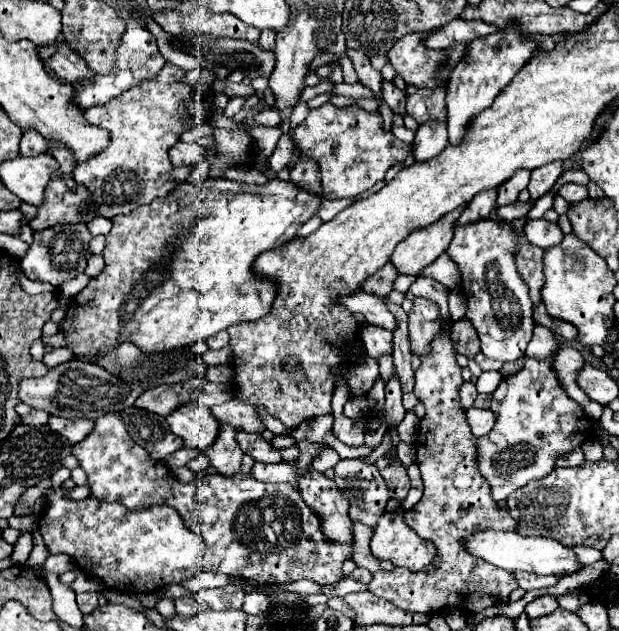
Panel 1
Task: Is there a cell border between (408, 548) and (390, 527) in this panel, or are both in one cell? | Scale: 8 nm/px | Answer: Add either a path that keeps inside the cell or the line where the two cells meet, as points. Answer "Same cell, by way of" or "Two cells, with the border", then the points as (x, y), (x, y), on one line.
Same cell, by way of (400, 546), (387, 547)

